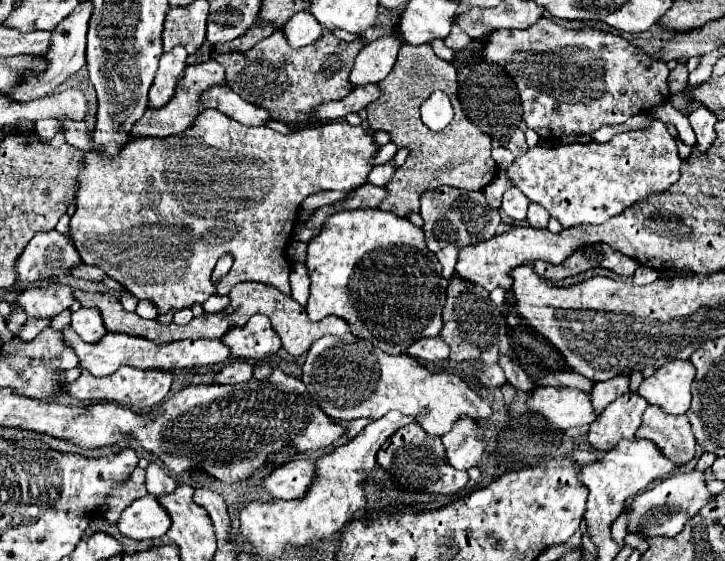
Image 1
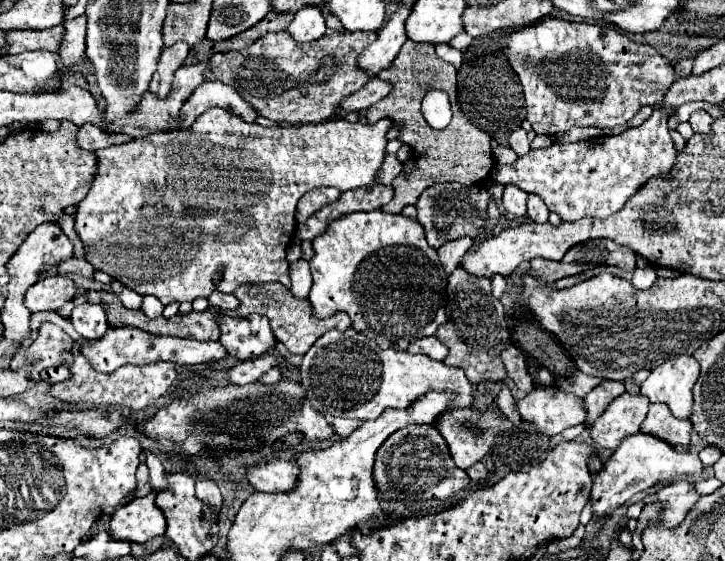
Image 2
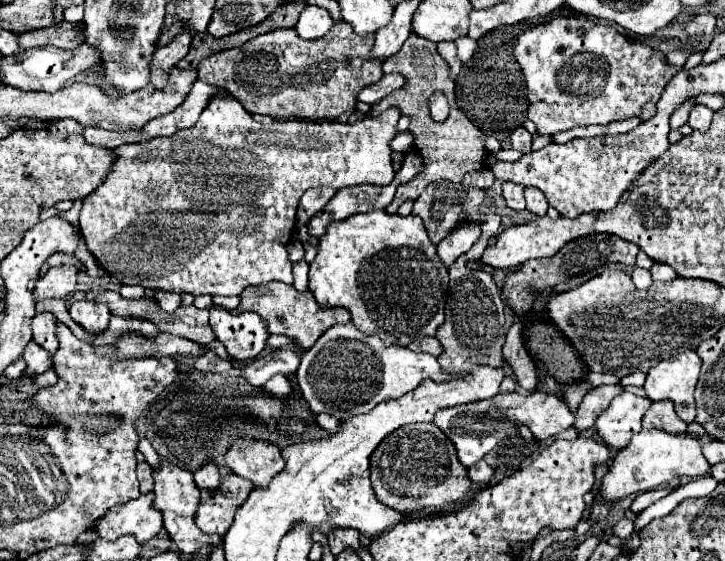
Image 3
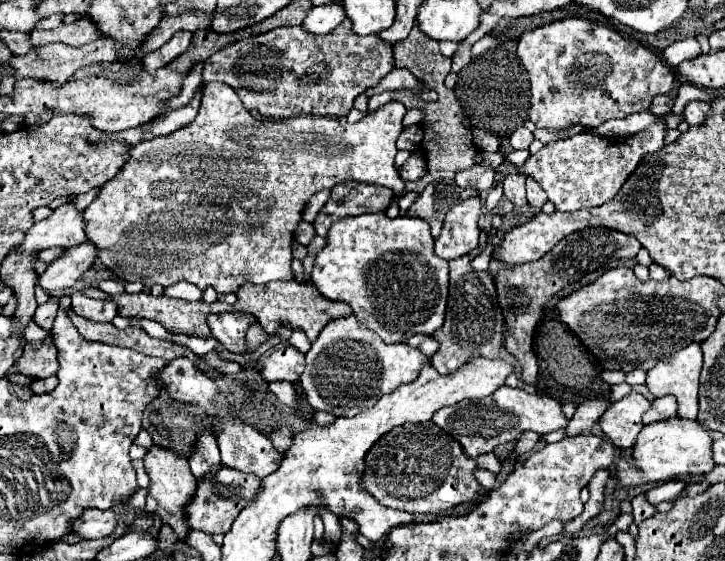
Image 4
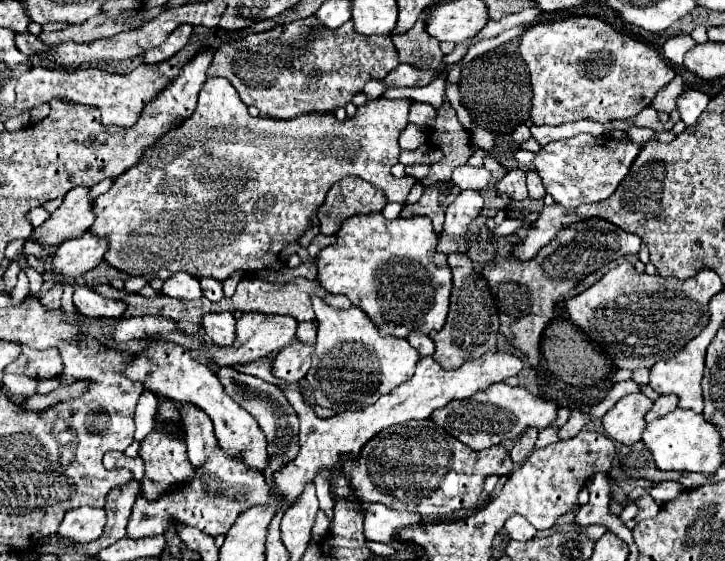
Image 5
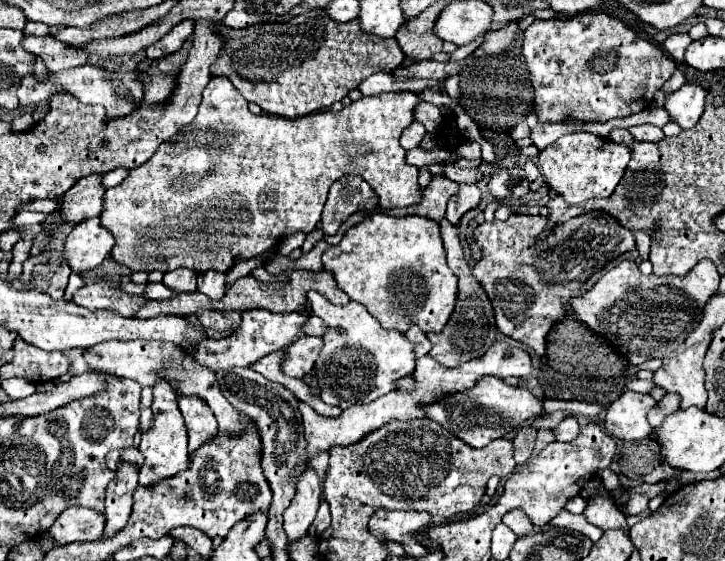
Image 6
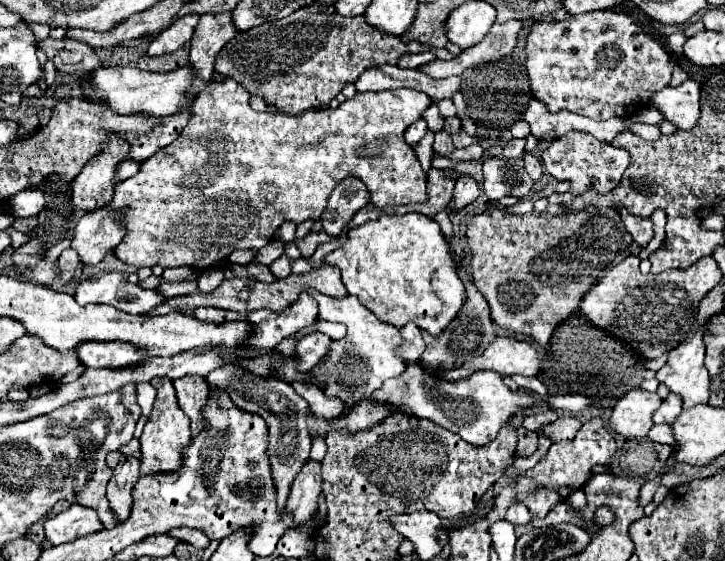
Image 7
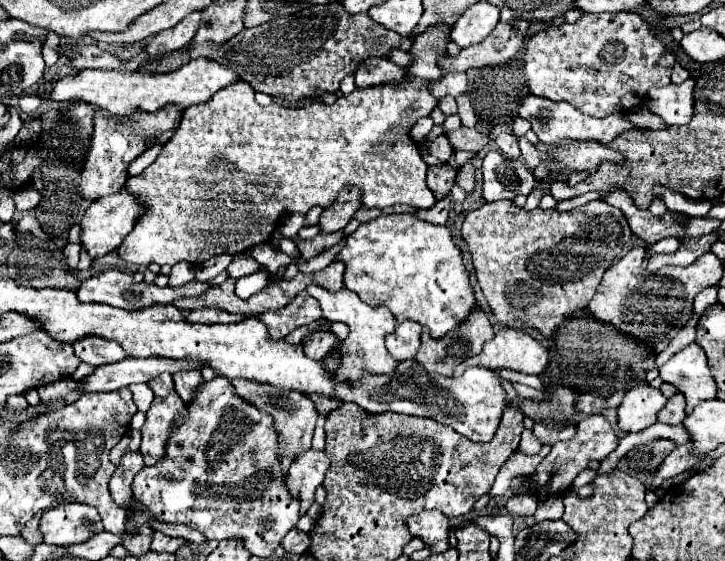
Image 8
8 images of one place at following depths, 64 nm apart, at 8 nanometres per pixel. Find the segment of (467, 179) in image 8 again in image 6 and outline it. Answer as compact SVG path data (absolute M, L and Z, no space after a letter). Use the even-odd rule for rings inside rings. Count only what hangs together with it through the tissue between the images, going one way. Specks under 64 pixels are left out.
M460 184L460 188L452 196L452 200L448 200L448 210L446 210L448 220L456 226L464 212L468 212L470 208L478 206L480 198L482 198L482 194L480 194L476 184Z

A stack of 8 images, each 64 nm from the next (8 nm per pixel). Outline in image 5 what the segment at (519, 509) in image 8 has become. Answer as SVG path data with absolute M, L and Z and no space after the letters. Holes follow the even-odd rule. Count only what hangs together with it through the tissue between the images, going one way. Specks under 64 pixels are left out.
M510 516L504 524L506 532L510 534L512 540L528 540L532 536L536 536L536 528L532 528L532 524L528 524L522 516Z

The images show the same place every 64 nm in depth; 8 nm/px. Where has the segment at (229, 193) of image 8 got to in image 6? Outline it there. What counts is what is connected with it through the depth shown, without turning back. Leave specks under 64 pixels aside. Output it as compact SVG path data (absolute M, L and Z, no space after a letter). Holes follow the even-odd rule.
M214 76L202 92L202 102L200 102L198 116L188 126L184 126L176 134L174 140L160 144L156 154L148 162L144 162L140 168L134 168L122 184L110 188L104 194L106 202L104 202L104 210L102 210L100 218L102 218L102 224L116 236L116 246L112 250L112 258L118 264L124 264L124 266L132 268L134 272L138 272L138 270L168 272L168 270L176 270L180 266L190 268L190 270L200 272L200 274L208 272L208 270L228 272L234 266L234 260L238 256L242 256L242 258L258 256L260 252L276 246L282 240L284 234L292 234L296 230L302 230L302 232L310 234L316 228L318 220L320 220L320 214L322 214L322 208L324 208L324 202L326 202L326 196L328 196L328 190L330 190L332 182L336 182L340 176L348 176L348 174L362 176L372 186L372 190L378 196L378 206L380 208L410 206L410 204L420 202L422 200L422 188L418 184L418 168L406 162L406 150L398 142L402 130L412 124L414 110L420 102L422 102L422 98L414 92L386 92L386 94L378 94L378 96L362 96L360 100L344 106L340 112L326 110L326 112L306 114L306 116L300 116L300 118L284 118L284 116L274 116L274 114L252 114L248 110L248 102L244 100L244 96L240 96L240 92L236 92L236 88L232 88L232 82L224 76Z

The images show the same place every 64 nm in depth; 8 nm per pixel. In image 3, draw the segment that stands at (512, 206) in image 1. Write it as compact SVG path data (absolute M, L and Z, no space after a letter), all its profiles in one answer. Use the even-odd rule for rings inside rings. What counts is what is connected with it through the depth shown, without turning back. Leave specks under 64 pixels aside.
M502 182L502 192L506 198L506 204L514 210L522 210L526 208L526 200L524 200L524 188L520 188L520 184L512 184L512 182Z

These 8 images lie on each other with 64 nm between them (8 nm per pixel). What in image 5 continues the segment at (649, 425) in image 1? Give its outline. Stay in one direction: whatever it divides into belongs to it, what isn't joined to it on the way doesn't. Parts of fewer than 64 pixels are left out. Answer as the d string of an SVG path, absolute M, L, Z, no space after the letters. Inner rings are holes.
M676 394L660 396L660 398L654 402L652 410L646 414L646 420L650 422L650 420L656 420L656 418L662 418L662 416L666 416L668 412L672 412L672 410L676 410L676 408L678 408L678 396L676 396Z

